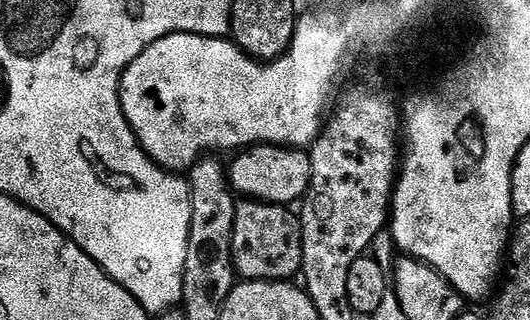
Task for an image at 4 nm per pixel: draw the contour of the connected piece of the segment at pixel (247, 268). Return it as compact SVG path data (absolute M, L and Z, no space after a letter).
M243 199L236 204L231 254L236 274L245 281L285 281L300 276L303 268L303 227L285 205Z

